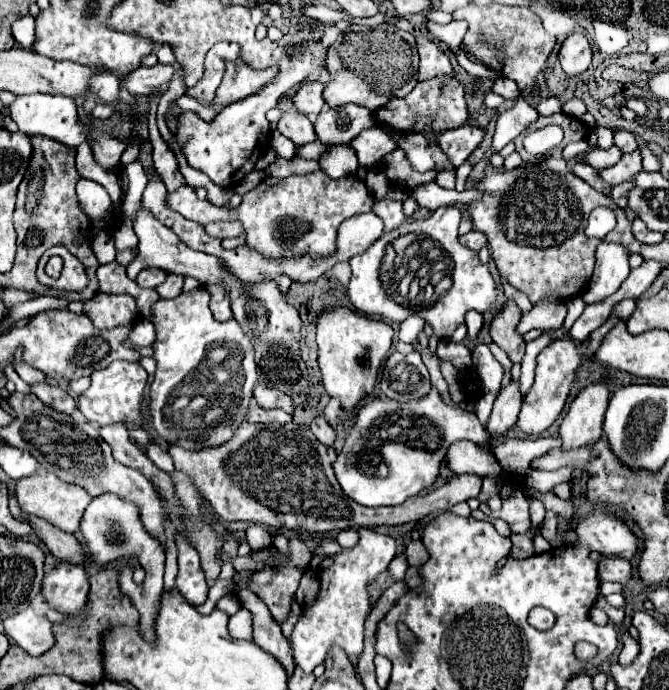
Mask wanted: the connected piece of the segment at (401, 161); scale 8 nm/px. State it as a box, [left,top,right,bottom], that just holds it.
[384,150,436,192]

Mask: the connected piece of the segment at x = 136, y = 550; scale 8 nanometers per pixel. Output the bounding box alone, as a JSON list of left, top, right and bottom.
[80,494,164,642]

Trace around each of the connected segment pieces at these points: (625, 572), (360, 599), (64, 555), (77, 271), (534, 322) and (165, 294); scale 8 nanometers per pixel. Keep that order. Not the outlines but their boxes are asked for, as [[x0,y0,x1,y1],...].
[[598,556,632,584],[290,528,396,674],[10,496,86,564],[38,246,88,290],[518,300,566,334],[156,274,184,298]]

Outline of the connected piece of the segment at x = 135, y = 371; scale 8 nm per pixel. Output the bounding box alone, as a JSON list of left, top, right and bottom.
[78,362,146,426]

